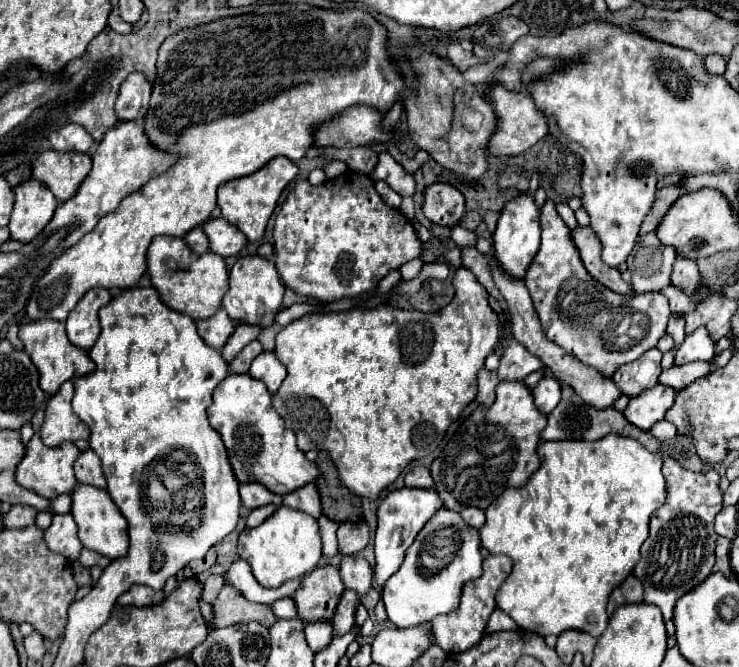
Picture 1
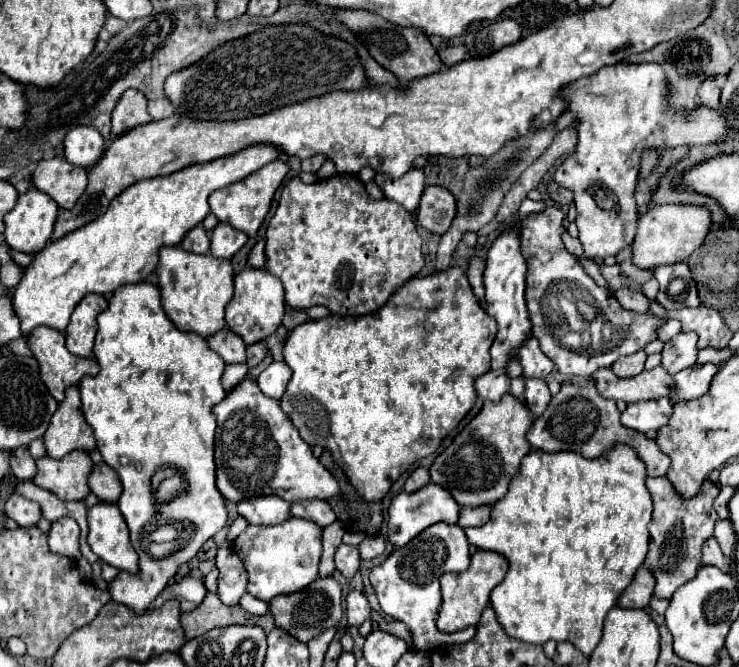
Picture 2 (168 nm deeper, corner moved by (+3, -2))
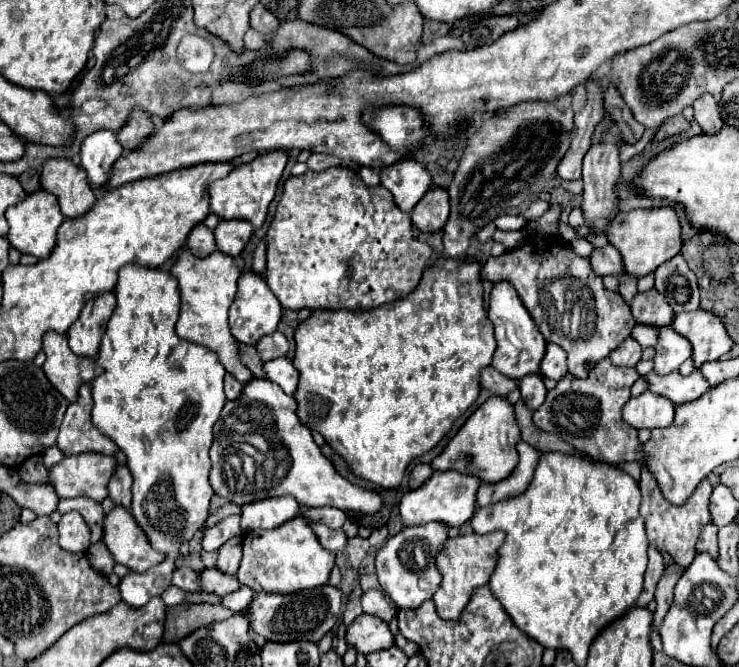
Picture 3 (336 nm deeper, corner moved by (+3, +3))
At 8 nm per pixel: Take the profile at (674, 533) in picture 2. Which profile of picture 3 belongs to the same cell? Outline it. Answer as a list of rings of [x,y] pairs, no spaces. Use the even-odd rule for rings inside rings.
[[[645,465],[641,467],[641,481],[639,481],[639,487],[641,487],[641,493],[643,493],[641,517],[645,519],[649,545],[655,547],[657,551],[667,553],[667,555],[673,559],[673,563],[675,563],[679,569],[685,571],[685,569],[691,565],[693,557],[697,555],[695,543],[697,543],[697,539],[699,539],[699,535],[701,535],[701,529],[711,523],[709,497],[711,497],[713,487],[711,487],[709,479],[703,479],[703,481],[699,483],[699,487],[695,489],[693,497],[691,497],[685,505],[681,505],[681,507],[671,505],[671,503],[663,497],[661,489],[659,489],[659,485],[657,485],[657,481],[655,481],[655,477],[651,475],[651,471],[649,471]]]

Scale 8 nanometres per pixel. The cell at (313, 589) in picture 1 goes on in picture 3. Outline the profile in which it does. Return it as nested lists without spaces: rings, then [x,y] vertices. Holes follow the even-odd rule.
[[[321,585],[315,589],[305,589],[291,595],[259,593],[249,607],[253,629],[267,641],[313,641],[317,643],[327,635],[339,621],[343,611],[343,593],[339,587]]]

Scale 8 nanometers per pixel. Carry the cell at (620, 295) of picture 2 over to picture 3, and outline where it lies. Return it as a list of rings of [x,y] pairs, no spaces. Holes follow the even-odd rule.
[[[655,289],[637,293],[631,301],[631,313],[637,323],[655,325],[655,327],[671,325],[671,317],[673,317],[673,311],[667,305],[665,297],[661,293],[657,293]]]

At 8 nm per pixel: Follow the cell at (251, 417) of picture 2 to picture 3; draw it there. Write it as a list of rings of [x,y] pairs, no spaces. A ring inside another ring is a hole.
[[[251,379],[241,395],[233,401],[227,401],[219,421],[215,423],[215,435],[213,435],[213,445],[211,445],[211,473],[209,481],[213,491],[235,503],[235,505],[245,505],[251,501],[259,499],[269,499],[269,497],[281,497],[281,495],[291,495],[297,499],[301,507],[339,507],[343,511],[355,511],[355,513],[375,513],[381,509],[383,499],[377,491],[357,487],[349,483],[345,477],[341,477],[329,459],[323,457],[319,447],[315,445],[311,431],[299,423],[297,419],[297,403],[293,397],[285,395],[279,385],[267,381],[267,379]],[[237,445],[243,447],[243,453],[237,453]]]

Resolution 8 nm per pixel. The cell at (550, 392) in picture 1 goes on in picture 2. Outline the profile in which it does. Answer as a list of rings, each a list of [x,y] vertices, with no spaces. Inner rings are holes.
[[[525,380],[525,404],[531,410],[531,414],[535,416],[543,414],[549,400],[551,400],[551,394],[545,380]]]

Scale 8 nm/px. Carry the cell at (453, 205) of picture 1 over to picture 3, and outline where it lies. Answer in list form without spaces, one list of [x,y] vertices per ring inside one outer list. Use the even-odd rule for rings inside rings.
[[[431,187],[411,211],[411,221],[419,231],[441,231],[449,217],[449,195],[441,187]]]

